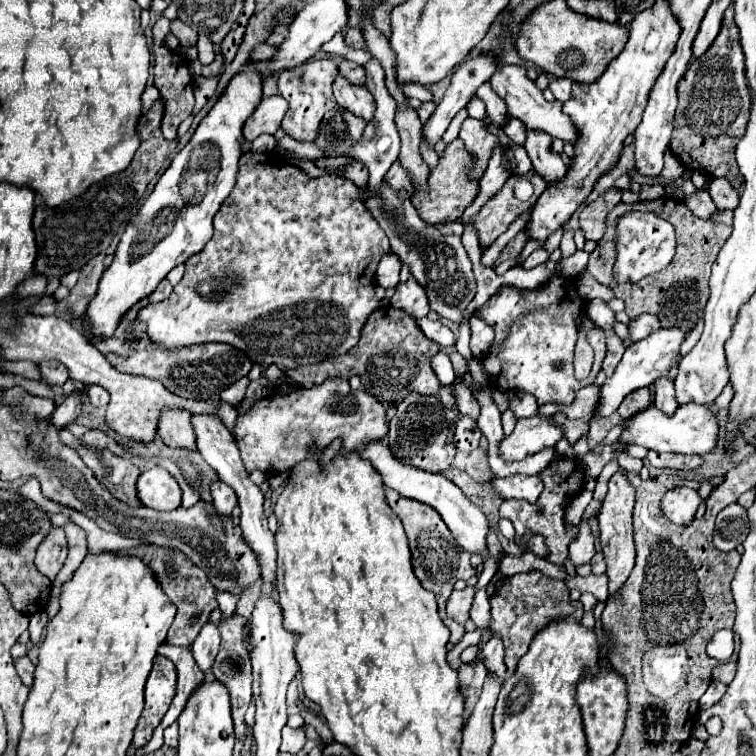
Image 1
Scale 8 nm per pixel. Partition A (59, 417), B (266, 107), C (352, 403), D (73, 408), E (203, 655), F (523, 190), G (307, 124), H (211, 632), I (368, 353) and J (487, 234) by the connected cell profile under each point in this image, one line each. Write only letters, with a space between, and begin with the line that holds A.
A D
B
C
E H
F J
G
I

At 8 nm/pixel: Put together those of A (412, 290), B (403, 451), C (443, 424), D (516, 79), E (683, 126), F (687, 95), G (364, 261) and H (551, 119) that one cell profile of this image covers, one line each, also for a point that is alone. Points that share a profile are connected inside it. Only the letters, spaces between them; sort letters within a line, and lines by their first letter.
A
B C
D H
E F
G

